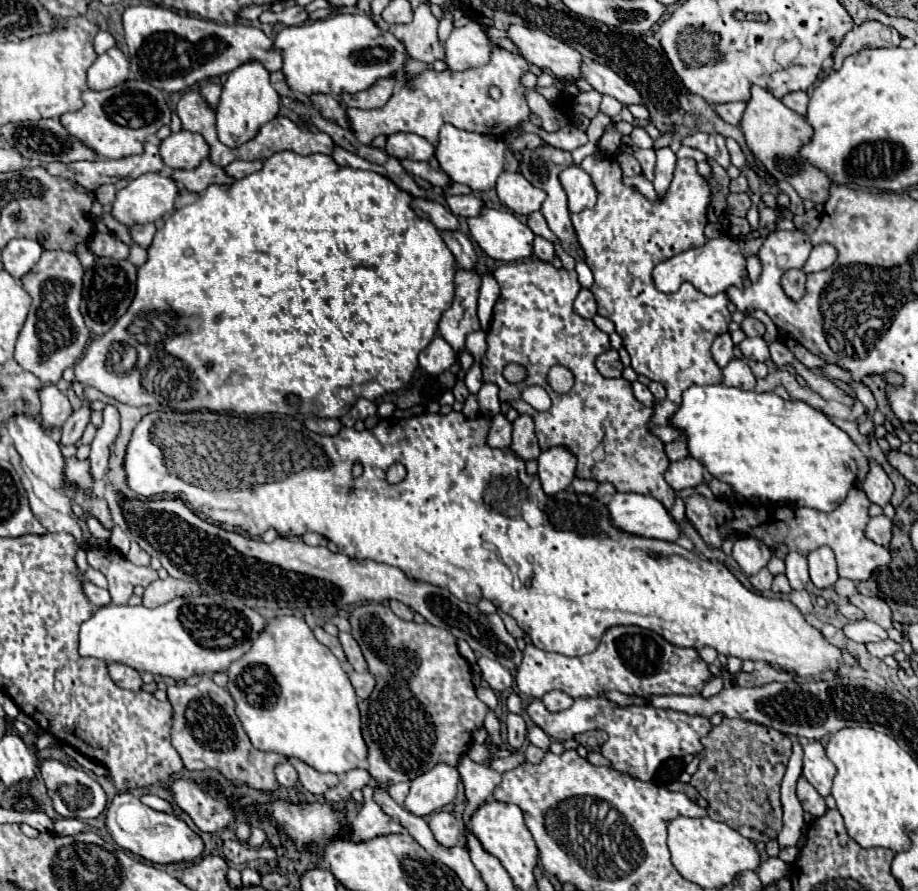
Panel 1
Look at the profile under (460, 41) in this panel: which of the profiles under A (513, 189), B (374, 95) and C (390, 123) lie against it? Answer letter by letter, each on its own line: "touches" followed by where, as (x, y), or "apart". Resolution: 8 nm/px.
A: apart
B: apart
C: touches (473, 67)

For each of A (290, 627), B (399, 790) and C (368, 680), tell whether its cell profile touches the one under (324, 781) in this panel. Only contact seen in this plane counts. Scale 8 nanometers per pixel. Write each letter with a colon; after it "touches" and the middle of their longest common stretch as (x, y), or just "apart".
A: touches (311, 765)
B: apart
C: apart

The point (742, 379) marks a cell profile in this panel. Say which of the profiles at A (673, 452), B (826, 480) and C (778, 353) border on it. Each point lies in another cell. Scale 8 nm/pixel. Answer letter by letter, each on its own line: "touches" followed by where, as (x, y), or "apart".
A: apart
B: touches (738, 387)
C: apart

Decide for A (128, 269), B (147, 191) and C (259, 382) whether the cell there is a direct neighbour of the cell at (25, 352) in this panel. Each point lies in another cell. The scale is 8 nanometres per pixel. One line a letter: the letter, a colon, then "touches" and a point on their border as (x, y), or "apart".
A: touches (80, 303)
B: apart
C: touches (83, 352)

